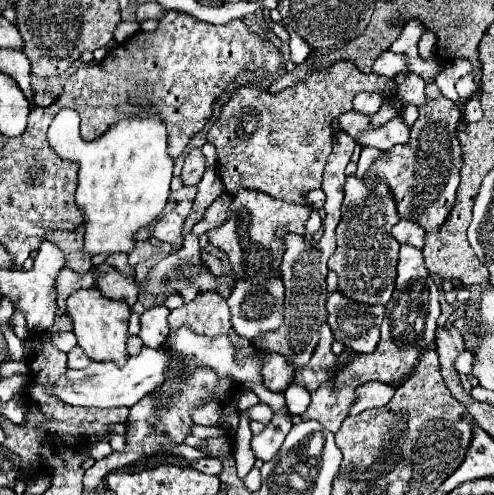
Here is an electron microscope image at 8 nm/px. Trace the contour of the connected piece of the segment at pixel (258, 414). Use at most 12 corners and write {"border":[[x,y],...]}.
{"border":[[257,403],[255,407],[249,407],[251,419],[267,423],[273,417],[267,405]]}

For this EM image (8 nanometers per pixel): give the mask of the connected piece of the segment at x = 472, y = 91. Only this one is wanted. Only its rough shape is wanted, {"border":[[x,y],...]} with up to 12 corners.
{"border":[[473,75],[457,81],[457,93],[461,99],[477,95]]}

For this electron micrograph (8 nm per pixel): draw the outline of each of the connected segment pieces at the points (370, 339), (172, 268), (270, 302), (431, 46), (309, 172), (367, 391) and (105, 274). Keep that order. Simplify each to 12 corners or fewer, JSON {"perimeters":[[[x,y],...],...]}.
{"perimeters":[[[335,289],[327,323],[335,341],[371,353],[383,305],[363,305]],[[199,237],[161,259],[141,281],[143,295],[185,287],[215,291],[201,261]],[[237,281],[227,303],[235,333],[279,329],[283,283]],[[425,31],[419,55],[431,59],[435,55],[435,35]],[[351,61],[237,87],[207,133],[225,191],[301,203],[333,123],[395,79]],[[369,381],[357,389],[351,415],[383,407],[395,385]],[[97,265],[95,287],[107,299],[135,305],[139,283]]]}

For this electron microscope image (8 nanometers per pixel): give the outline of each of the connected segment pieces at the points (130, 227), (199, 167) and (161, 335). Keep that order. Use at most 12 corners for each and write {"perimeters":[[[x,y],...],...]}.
{"perimeters":[[[151,113],[49,143],[81,165],[87,255],[131,253],[169,199],[173,161]],[[201,149],[185,157],[183,185],[197,185],[205,173]],[[163,305],[141,315],[139,337],[147,347],[161,347],[169,335]]]}

